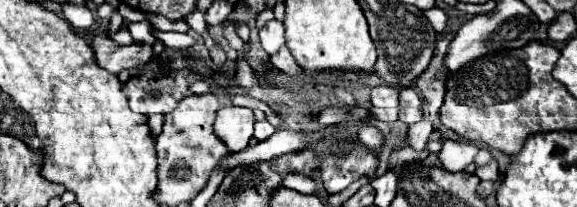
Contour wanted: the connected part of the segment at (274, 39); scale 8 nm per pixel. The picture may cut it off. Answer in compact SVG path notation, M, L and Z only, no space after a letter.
M270 20L260 30L260 42L262 42L262 48L266 50L268 56L276 54L284 46L284 24L278 20Z

